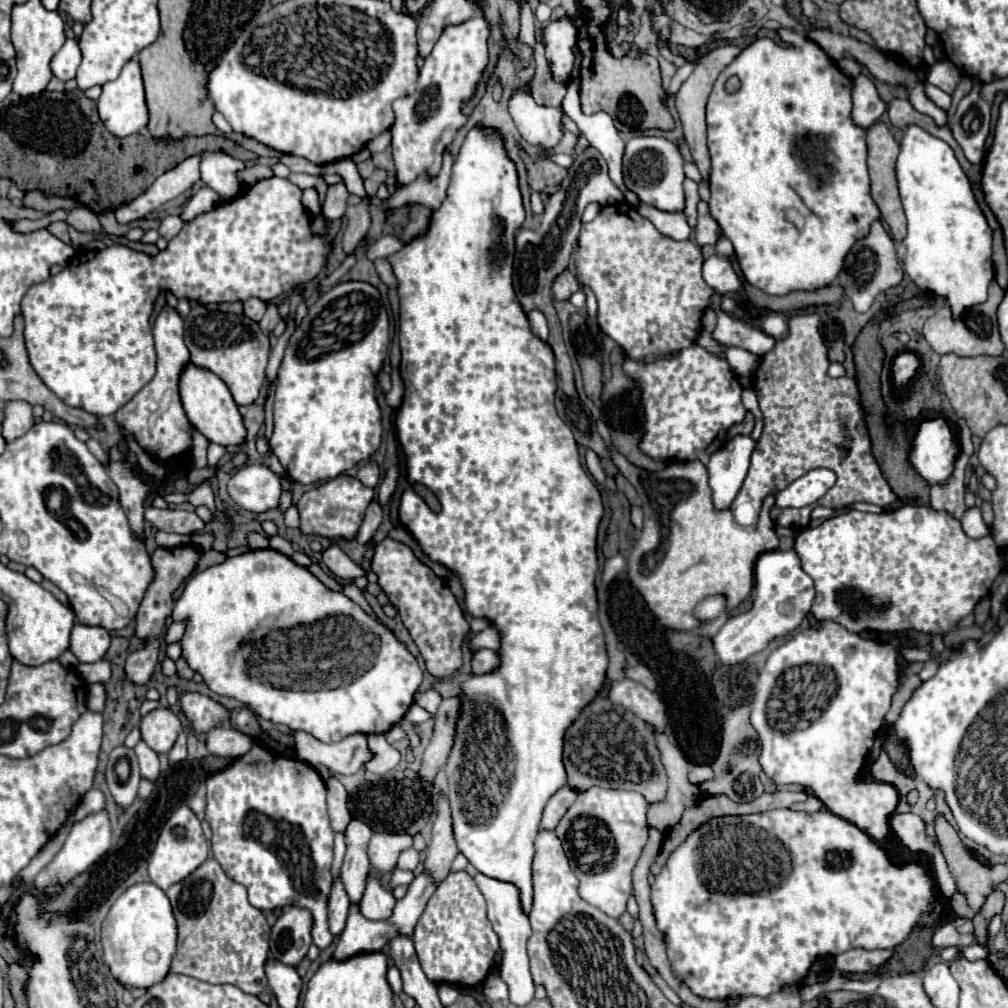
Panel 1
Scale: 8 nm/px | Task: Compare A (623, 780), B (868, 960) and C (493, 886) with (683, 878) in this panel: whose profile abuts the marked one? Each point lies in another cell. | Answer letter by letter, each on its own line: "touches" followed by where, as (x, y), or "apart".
A: apart
B: touches (864, 948)
C: apart

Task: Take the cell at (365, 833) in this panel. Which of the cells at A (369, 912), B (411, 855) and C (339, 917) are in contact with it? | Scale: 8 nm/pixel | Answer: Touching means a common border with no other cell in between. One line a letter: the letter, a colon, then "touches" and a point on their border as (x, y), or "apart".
A: touches (364, 886)
B: apart
C: touches (344, 888)

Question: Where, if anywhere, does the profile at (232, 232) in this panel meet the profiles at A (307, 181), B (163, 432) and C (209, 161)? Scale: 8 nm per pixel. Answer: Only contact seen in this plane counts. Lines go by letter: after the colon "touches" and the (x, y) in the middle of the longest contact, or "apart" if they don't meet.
A: touches (295, 183)
B: touches (153, 374)
C: touches (237, 192)

